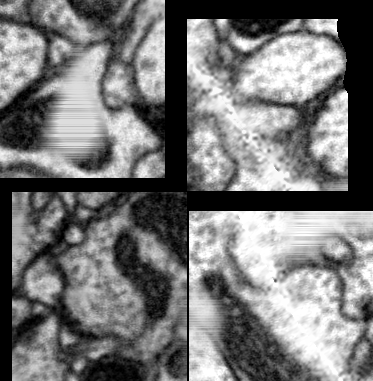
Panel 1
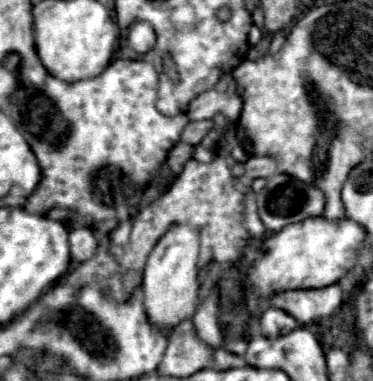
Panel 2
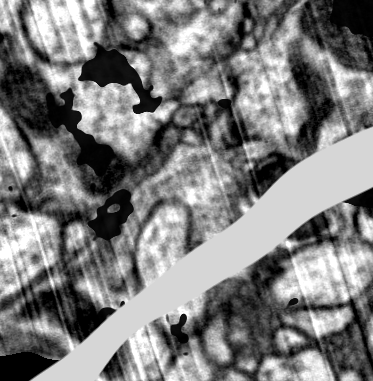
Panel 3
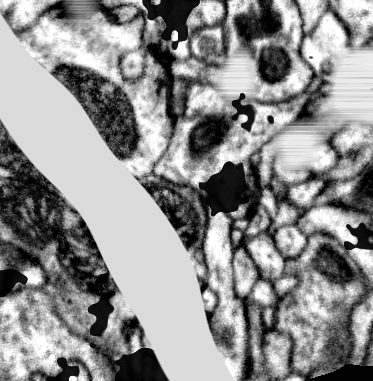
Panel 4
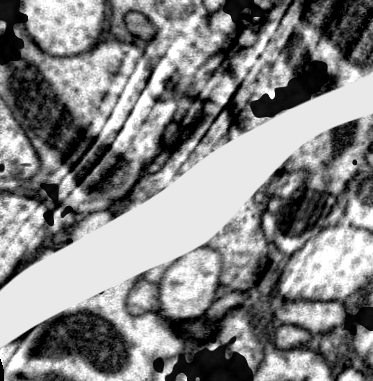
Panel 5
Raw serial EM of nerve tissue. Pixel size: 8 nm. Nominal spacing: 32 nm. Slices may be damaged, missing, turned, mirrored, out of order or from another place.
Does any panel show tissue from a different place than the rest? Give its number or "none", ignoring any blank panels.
4

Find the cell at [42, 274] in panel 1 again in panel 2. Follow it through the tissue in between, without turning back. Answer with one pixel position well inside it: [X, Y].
[204, 107]

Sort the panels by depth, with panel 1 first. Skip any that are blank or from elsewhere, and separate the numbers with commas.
1, 5, 3, 2

